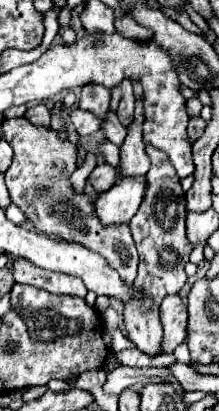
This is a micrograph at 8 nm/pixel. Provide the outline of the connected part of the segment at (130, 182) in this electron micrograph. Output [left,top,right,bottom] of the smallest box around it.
[94,177,144,227]

